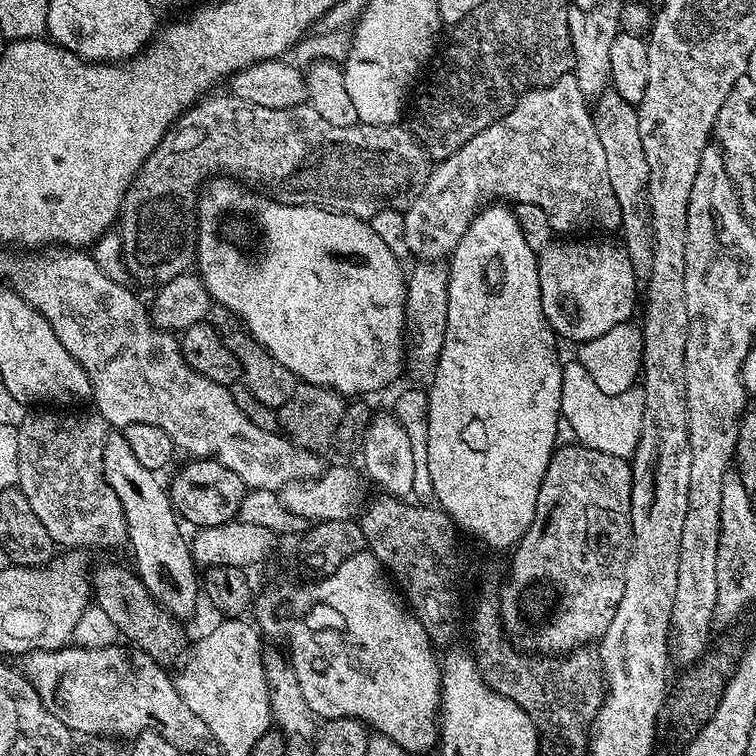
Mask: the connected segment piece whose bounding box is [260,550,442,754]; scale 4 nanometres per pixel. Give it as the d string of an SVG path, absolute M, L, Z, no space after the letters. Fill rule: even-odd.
M363 550L354 553L352 556L346 558L345 561L341 562L340 565L333 567L327 575L318 580L315 591L297 590L292 593L291 590L285 588L283 585L273 586L270 590L270 595L266 598L260 611L262 612L264 630L268 629L268 632L276 633L277 635L281 631L285 631L291 637L292 650L296 662L296 666L293 669L294 674L298 678L298 686L302 686L302 698L306 698L306 706L310 706L310 710L317 718L323 718L324 720L333 720L334 718L363 720L373 733L398 742L398 746L402 746L409 754L428 752L431 748L433 751L437 747L438 721L440 718L441 661L436 656L437 653L434 651L434 648L424 648L422 650L422 629L424 628L422 622L406 607L405 601L401 599L397 589L390 583L384 565L371 552ZM291 603L296 607L296 616L292 616Z

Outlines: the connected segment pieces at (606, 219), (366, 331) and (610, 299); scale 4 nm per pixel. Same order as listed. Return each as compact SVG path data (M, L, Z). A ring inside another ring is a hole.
M569 74L544 88L532 88L521 96L503 120L486 126L482 134L474 134L460 150L429 171L422 194L418 194L416 201L404 212L406 245L411 255L420 262L440 262L451 257L470 222L474 222L481 208L495 201L492 200L495 196L505 196L512 200L508 202L516 204L538 206L546 218L550 218L550 226L556 234L615 233L619 229L618 198L614 198L614 189L610 187L606 154L596 133L596 121L589 103L580 93L578 78Z
M218 178L210 183L206 184L203 190L198 196L198 216L200 212L200 237L196 240L196 260L200 263L200 269L198 269L198 275L201 280L203 280L206 290L208 291L209 297L213 301L216 300L225 308L228 312L233 312L234 315L240 316L240 320L245 324L248 329L246 329L247 335L250 336L257 344L260 345L261 349L267 351L272 355L278 363L286 367L287 370L293 372L296 376L297 381L303 382L305 384L317 384L323 388L333 388L336 392L340 393L341 396L345 398L356 398L361 394L360 392L380 392L383 390L387 384L392 384L400 376L400 371L405 371L406 368L406 344L403 339L400 340L384 340L384 324L388 324L392 320L392 312L399 313L404 307L404 298L406 295L406 272L405 269L400 269L402 266L401 261L396 258L394 254L390 252L390 248L386 246L386 243L382 242L378 234L374 232L371 228L369 221L367 219L361 218L359 216L351 216L345 212L335 211L327 206L317 206L315 204L289 204L287 202L281 202L271 195L261 194L259 191L256 192L246 192L242 190L243 185L238 183L232 178Z
M557 239L539 252L536 261L542 310L561 341L601 338L614 326L628 324L636 304L638 308L638 281L628 251L619 243L591 244L588 240Z

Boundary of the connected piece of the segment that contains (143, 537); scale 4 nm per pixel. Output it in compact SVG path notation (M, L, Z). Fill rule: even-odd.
M112 430L108 433L108 440L102 446L102 466L104 477L118 494L118 502L122 502L122 510L128 527L127 547L132 547L132 556L136 559L134 571L140 580L150 590L162 608L171 612L173 617L188 616L196 608L196 599L201 599L202 584L198 579L198 565L189 541L184 541L180 533L181 521L176 509L172 506L172 499L168 497L165 487L158 479L157 473L146 470L142 462L130 450L123 431Z

